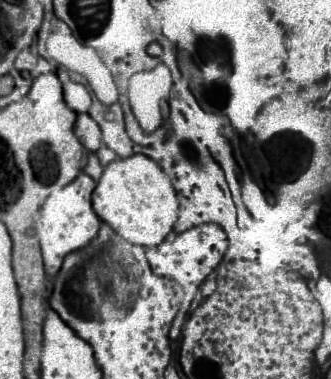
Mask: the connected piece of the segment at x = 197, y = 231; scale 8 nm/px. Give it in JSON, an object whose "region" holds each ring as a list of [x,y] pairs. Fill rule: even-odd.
{"region":[[[200,224],[200,226],[192,226],[186,232],[178,234],[172,242],[164,240],[160,246],[146,250],[146,258],[152,266],[152,272],[158,276],[172,278],[174,282],[178,282],[184,288],[184,294],[186,294],[184,304],[182,304],[182,308],[176,316],[176,322],[172,326],[172,338],[176,338],[180,334],[180,328],[186,320],[192,296],[198,292],[198,288],[206,280],[206,276],[220,264],[222,256],[226,254],[226,248],[228,248],[228,240],[226,240],[226,232],[222,230],[220,224]]]}

